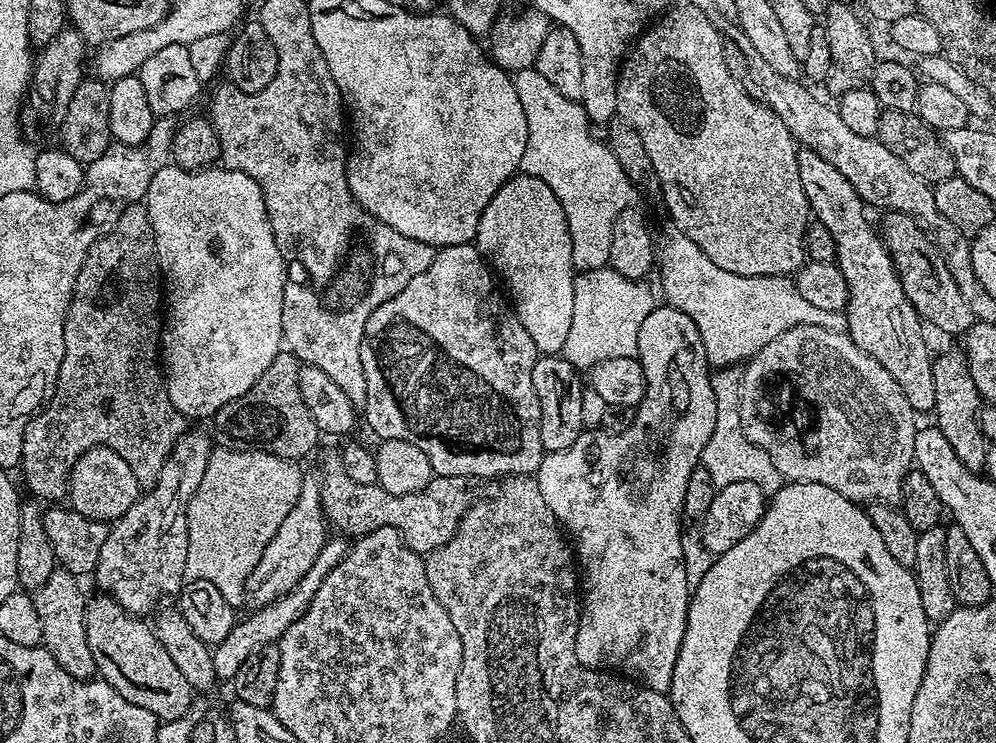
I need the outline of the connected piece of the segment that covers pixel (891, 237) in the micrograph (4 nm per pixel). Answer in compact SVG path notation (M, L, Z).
M885 211L883 216L884 221L878 224L880 238L888 249L888 255L892 257L892 265L896 267L896 275L902 282L902 290L920 315L921 321L925 325L933 324L938 331L948 336L963 337L974 323L970 306L966 306L966 298L962 298L958 291L958 285L951 277L944 255L936 247L935 240L912 216L889 211Z

